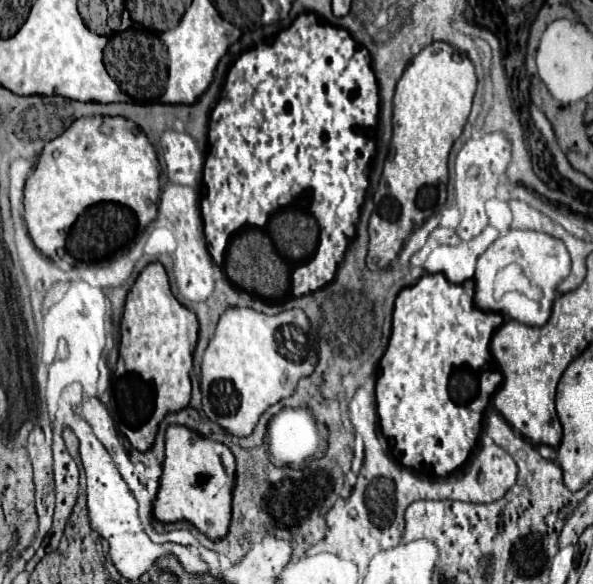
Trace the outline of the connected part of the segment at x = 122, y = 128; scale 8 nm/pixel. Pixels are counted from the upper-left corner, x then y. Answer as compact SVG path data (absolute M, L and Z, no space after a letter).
M109 115L81 117L69 129L65 129L63 135L59 135L57 139L49 141L43 147L37 167L25 183L25 223L35 247L55 261L65 255L65 241L69 229L87 207L97 205L101 201L125 205L127 209L133 209L133 213L137 213L137 229L145 231L149 223L157 219L159 195L161 195L159 159L147 135L141 129L137 129L137 125L131 119L125 117Z

